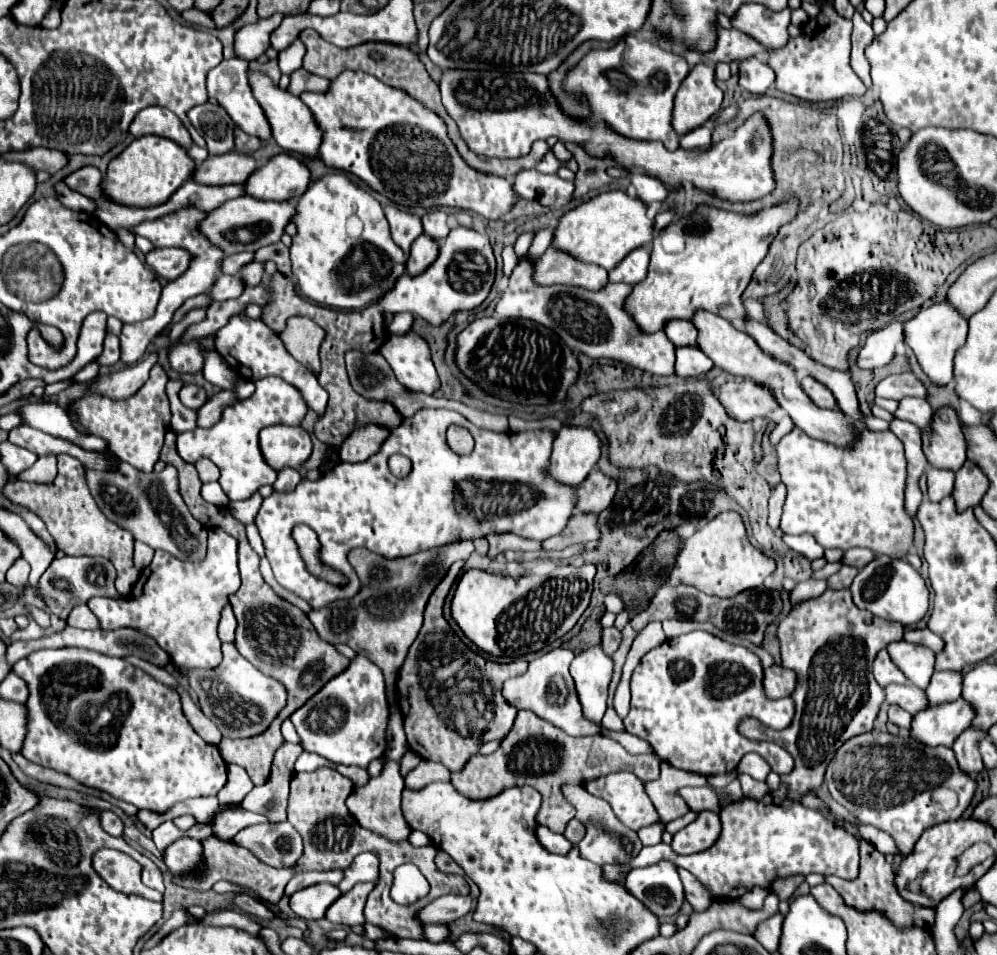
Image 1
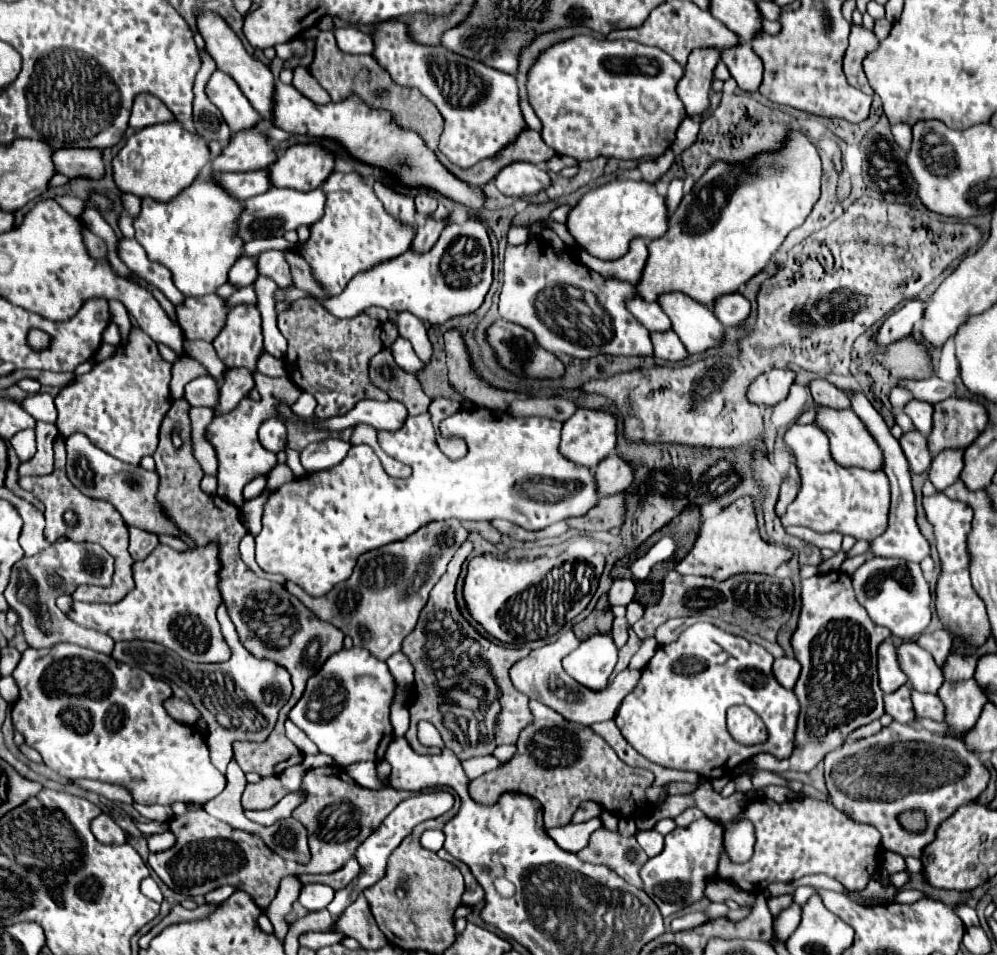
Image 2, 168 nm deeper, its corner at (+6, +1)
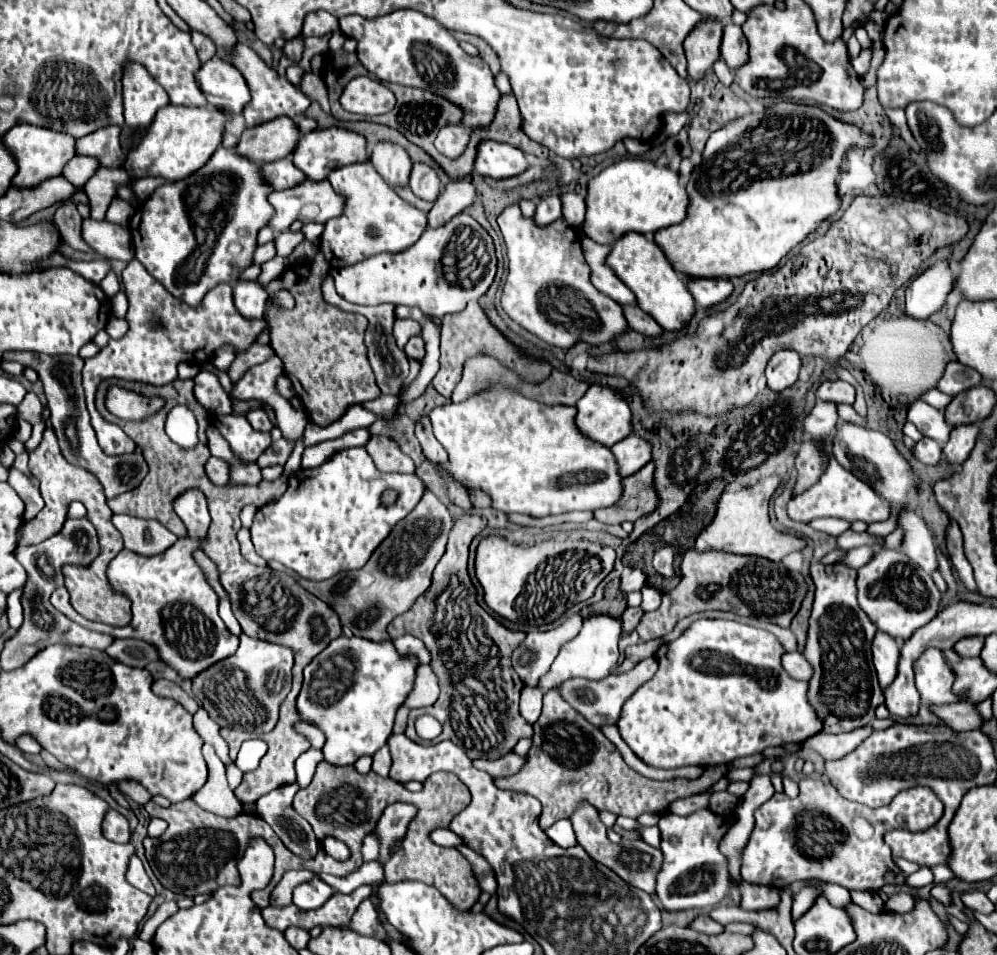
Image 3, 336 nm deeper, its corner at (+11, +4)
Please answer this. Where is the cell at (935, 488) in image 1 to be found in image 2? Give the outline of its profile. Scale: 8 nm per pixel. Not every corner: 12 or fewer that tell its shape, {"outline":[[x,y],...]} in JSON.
{"outline":[[938,453],[928,477],[938,491],[958,481],[962,453]]}

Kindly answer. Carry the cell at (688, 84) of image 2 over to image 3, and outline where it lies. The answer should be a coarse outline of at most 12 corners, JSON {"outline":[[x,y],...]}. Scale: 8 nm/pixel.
{"outline":[[701,20],[685,38],[689,76],[699,80],[719,58],[723,24]]}

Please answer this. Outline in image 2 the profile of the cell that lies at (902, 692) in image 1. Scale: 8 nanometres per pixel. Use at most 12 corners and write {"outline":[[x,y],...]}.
{"outline":[[912,689],[918,719],[942,721],[942,703],[932,693]]}

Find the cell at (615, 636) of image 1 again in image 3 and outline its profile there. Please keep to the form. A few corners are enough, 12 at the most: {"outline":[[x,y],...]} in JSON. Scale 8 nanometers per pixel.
{"outline":[[641,606],[621,616],[623,632],[633,632],[643,614]]}

